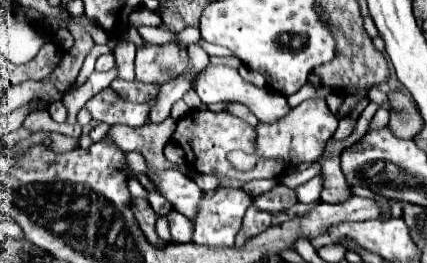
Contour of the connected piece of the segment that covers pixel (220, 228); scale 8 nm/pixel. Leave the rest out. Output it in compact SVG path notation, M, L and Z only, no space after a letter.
M214 189L210 193L204 193L204 199L200 201L200 211L194 221L194 243L220 247L220 245L234 245L234 237L242 227L242 217L246 209L252 205L252 197L238 189Z

